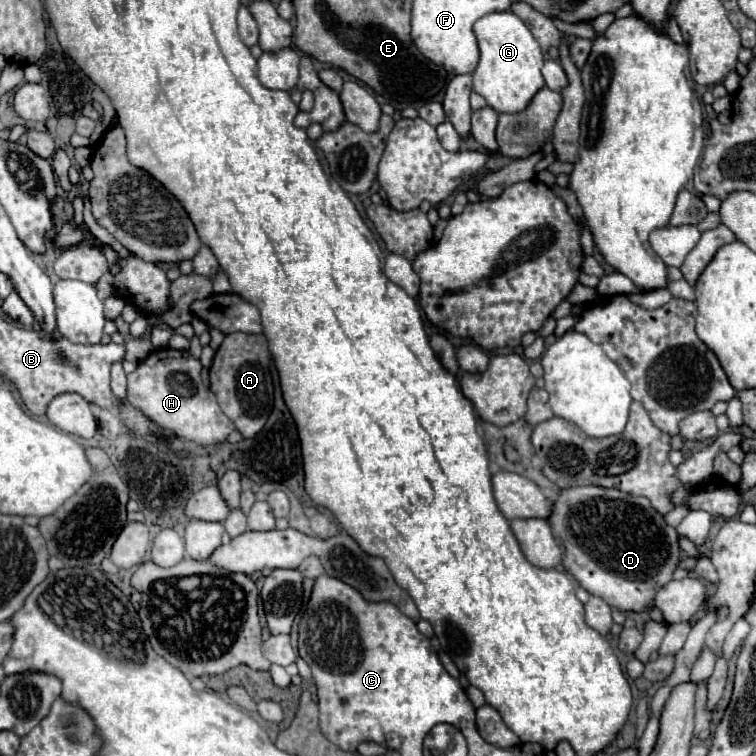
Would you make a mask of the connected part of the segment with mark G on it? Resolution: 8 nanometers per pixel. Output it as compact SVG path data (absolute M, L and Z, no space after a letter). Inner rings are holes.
M504 11L490 13L478 19L474 25L474 33L480 47L480 63L472 73L474 91L482 95L486 103L498 113L524 111L532 97L544 87L544 77L540 73L544 55L530 29L512 11Z

